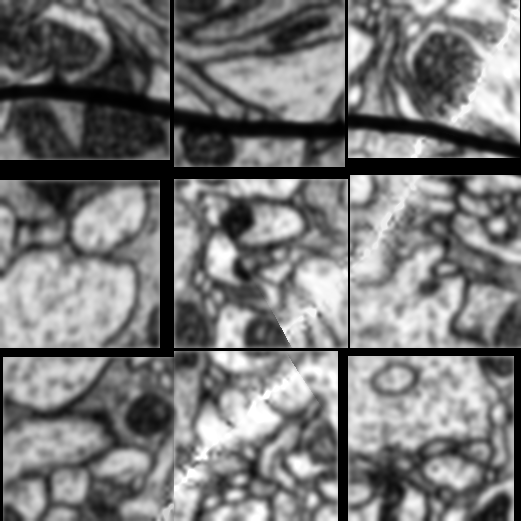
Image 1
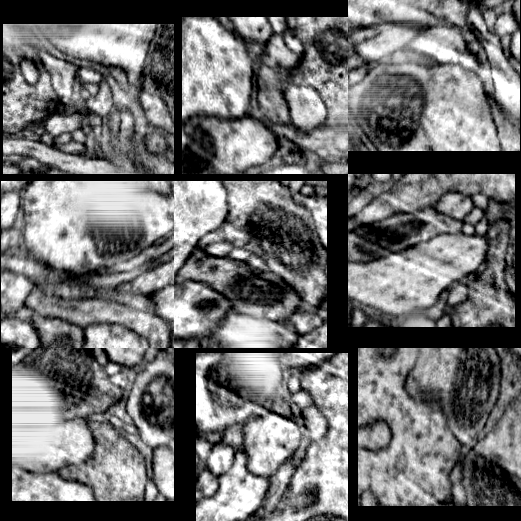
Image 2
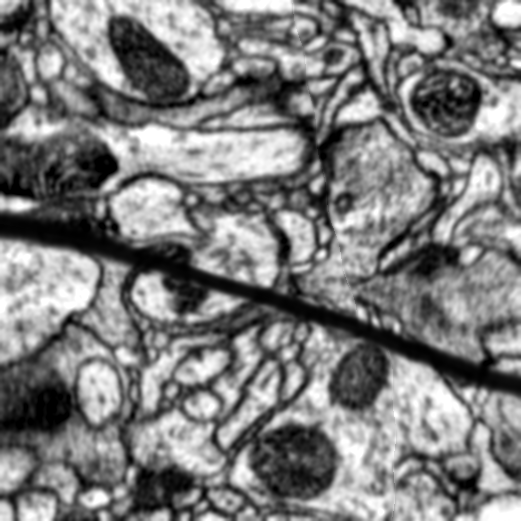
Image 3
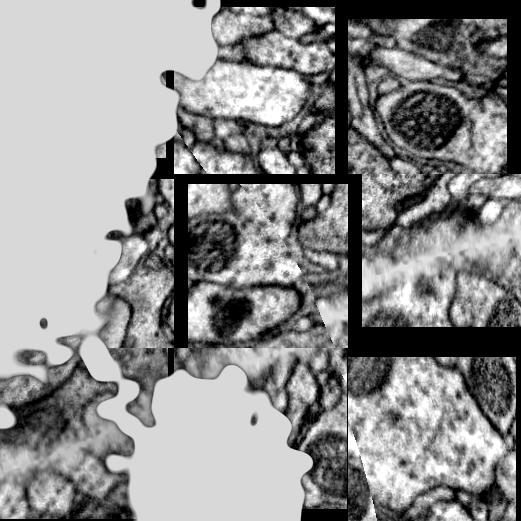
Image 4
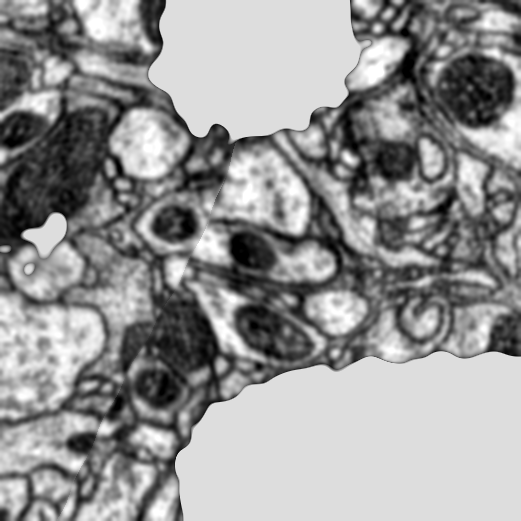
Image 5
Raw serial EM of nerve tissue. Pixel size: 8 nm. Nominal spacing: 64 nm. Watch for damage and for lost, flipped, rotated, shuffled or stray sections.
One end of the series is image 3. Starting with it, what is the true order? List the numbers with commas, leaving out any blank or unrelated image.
3, 4, 1, 2, 5

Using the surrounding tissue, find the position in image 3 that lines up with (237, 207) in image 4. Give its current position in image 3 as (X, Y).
(190, 228)

